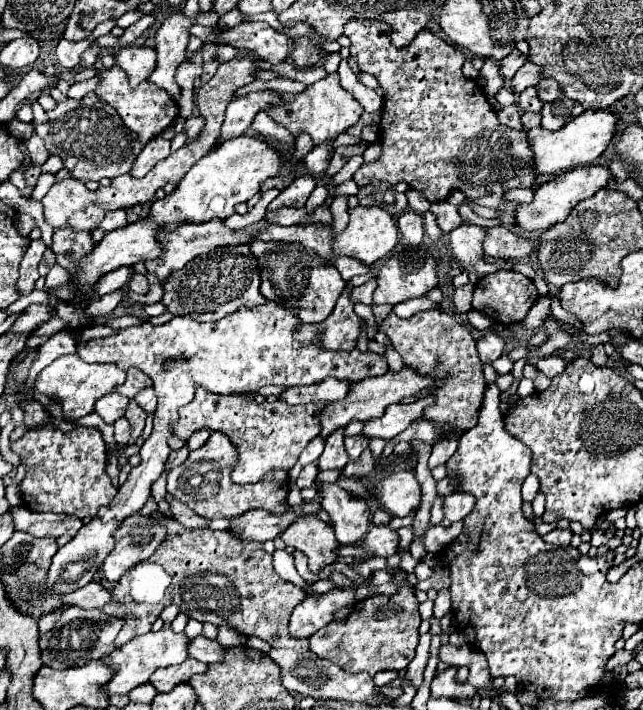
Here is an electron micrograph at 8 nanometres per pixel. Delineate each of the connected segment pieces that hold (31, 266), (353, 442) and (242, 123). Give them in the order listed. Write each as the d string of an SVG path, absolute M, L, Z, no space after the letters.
M42 239L30 241L30 247L28 247L28 251L22 259L22 265L20 265L20 279L18 279L18 289L24 295L28 295L34 289L34 283L40 277L38 275L38 263L40 263L44 251L46 251L46 245Z
M354 435L354 437L346 437L346 449L348 449L348 457L354 461L360 457L360 453L368 447L368 439L364 435Z
M258 91L258 93L250 93L246 97L238 97L230 101L226 107L226 119L222 123L220 143L242 135L250 127L254 115L258 111L264 111L272 103L280 103L280 97L272 91Z

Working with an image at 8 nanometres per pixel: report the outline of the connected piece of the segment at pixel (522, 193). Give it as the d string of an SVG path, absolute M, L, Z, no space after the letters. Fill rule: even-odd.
M534 188L512 189L505 192L504 199L515 201L516 203L531 203L534 196L534 191Z

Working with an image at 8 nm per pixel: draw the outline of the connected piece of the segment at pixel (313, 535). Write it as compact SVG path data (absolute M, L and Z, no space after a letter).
M296 517L282 533L282 541L308 555L308 567L312 573L318 573L336 557L334 549L338 547L338 541L334 529L318 517Z

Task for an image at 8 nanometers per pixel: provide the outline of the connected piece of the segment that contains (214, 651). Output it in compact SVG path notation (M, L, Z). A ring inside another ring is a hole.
M202 635L190 639L188 643L188 657L194 657L204 663L214 663L222 661L222 645L218 641L210 641Z

